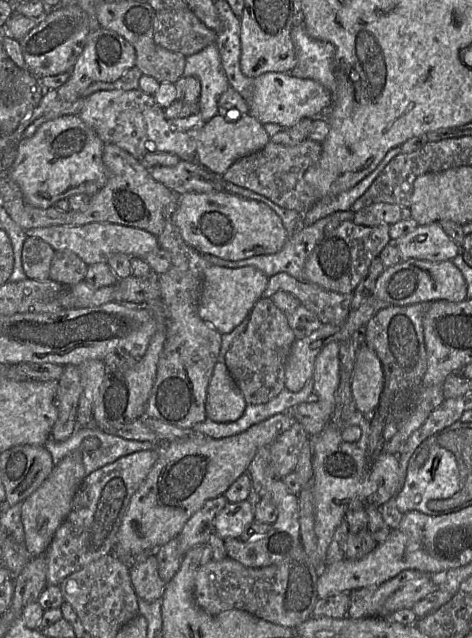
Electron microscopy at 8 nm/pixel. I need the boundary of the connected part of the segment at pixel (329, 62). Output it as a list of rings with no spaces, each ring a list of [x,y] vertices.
[[[304,24],[302,25],[299,25],[299,26],[294,26],[291,30],[291,38],[294,42],[294,45],[295,45],[295,49],[296,49],[296,54],[297,54],[297,58],[298,58],[298,62],[296,64],[296,66],[290,71],[291,75],[294,76],[294,77],[297,77],[297,78],[303,78],[303,79],[312,79],[312,80],[315,80],[317,82],[319,82],[320,84],[322,84],[326,89],[328,89],[331,94],[332,94],[332,102],[333,102],[333,95],[335,94],[335,86],[336,86],[336,77],[335,77],[335,46],[330,43],[330,42],[326,42],[326,41],[321,41],[321,40],[316,40],[312,37],[310,37],[308,35],[308,33],[306,32],[305,30],[305,27],[304,27]]]

